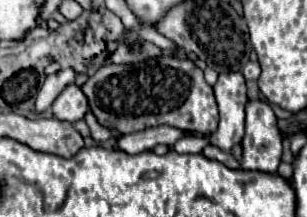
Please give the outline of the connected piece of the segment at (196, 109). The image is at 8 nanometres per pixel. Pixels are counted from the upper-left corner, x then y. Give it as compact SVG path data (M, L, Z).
M168 54L138 64L102 66L86 80L82 92L88 98L88 106L96 120L108 130L132 134L166 124L180 130L196 130L206 136L216 132L218 108L212 86L206 84L202 70L196 66L186 72L184 80L186 82L182 82L182 58Z

